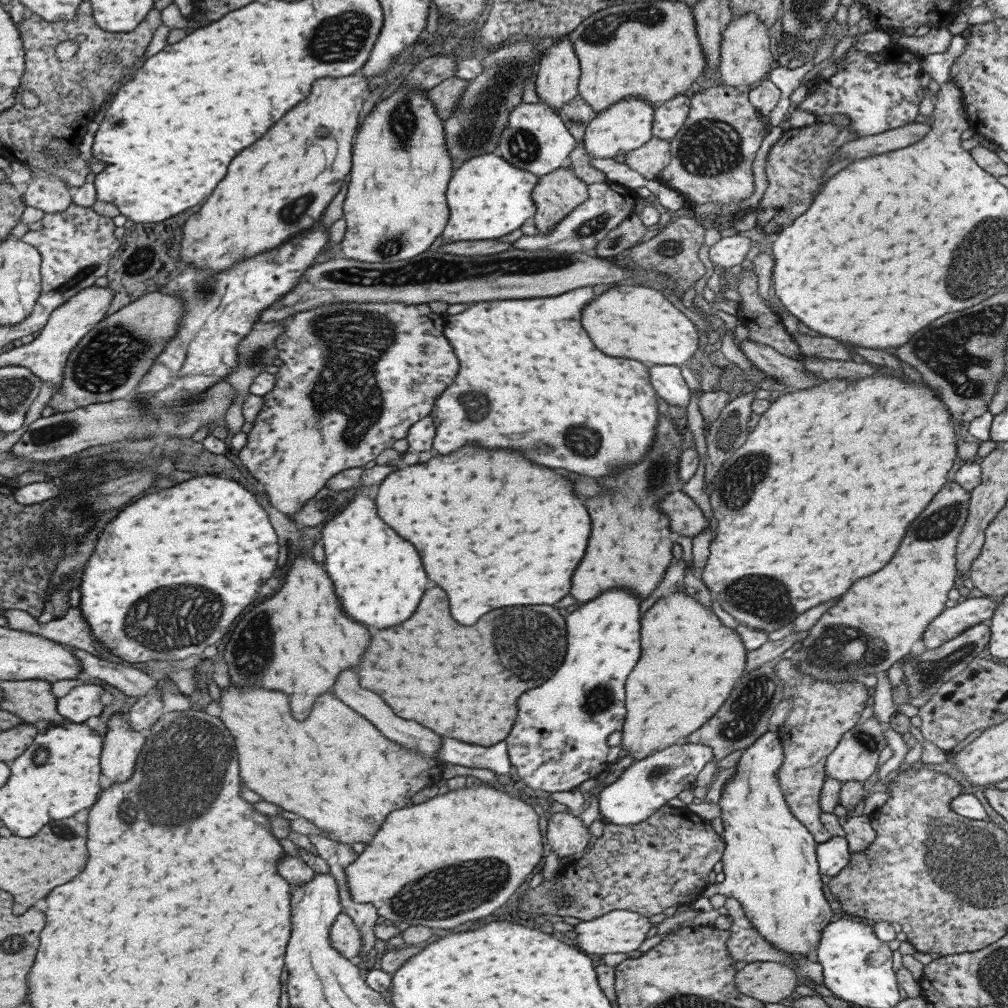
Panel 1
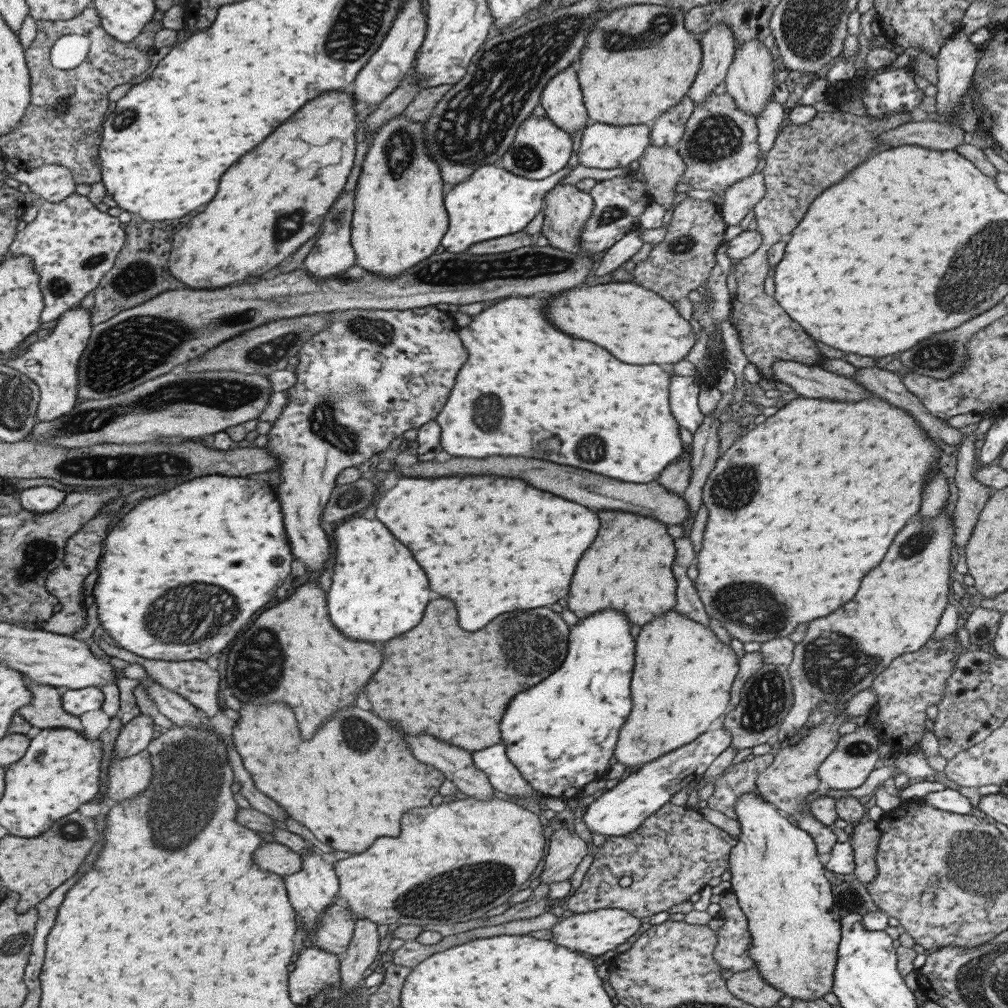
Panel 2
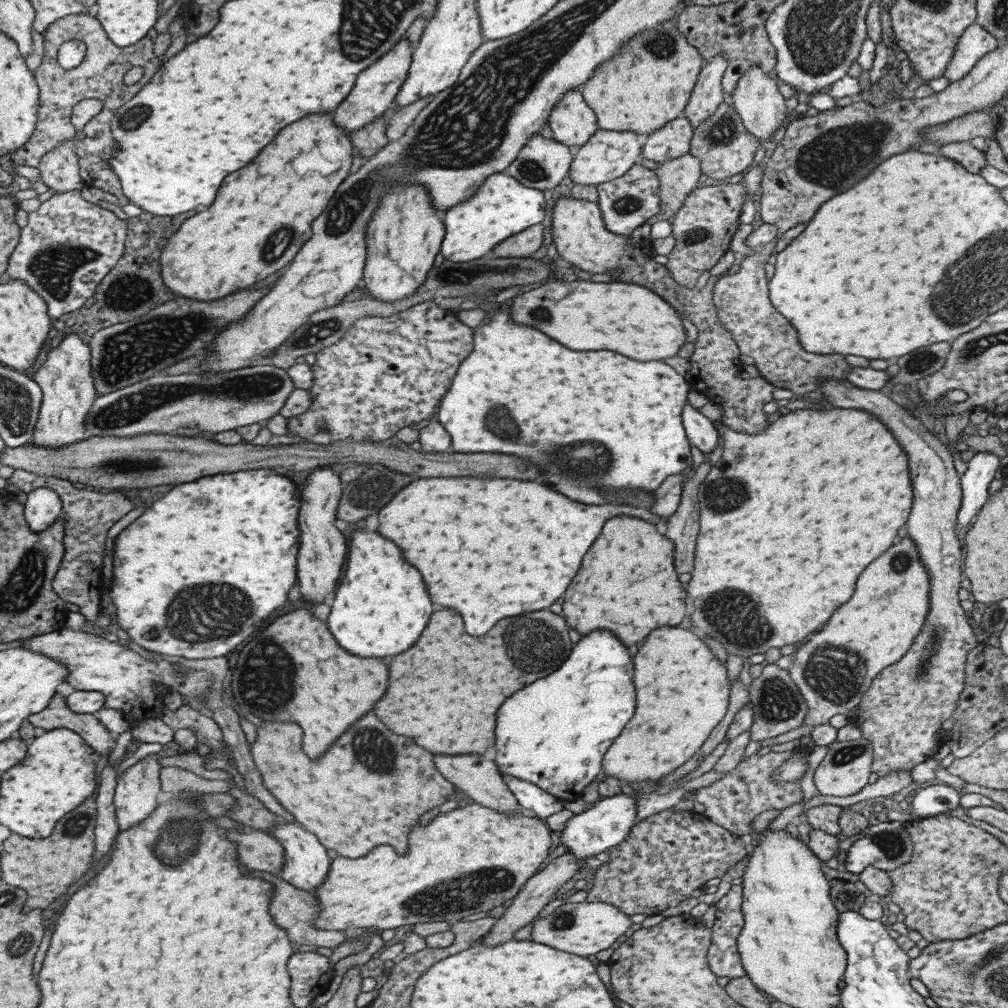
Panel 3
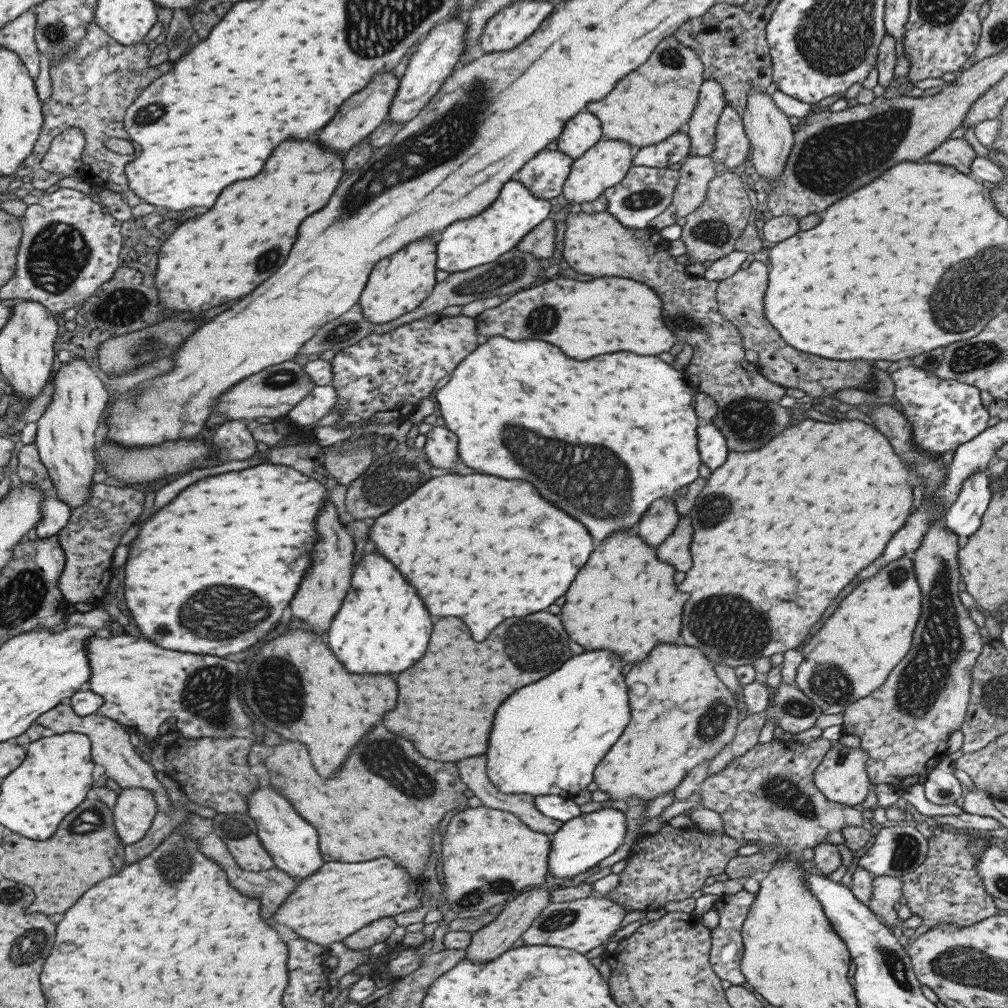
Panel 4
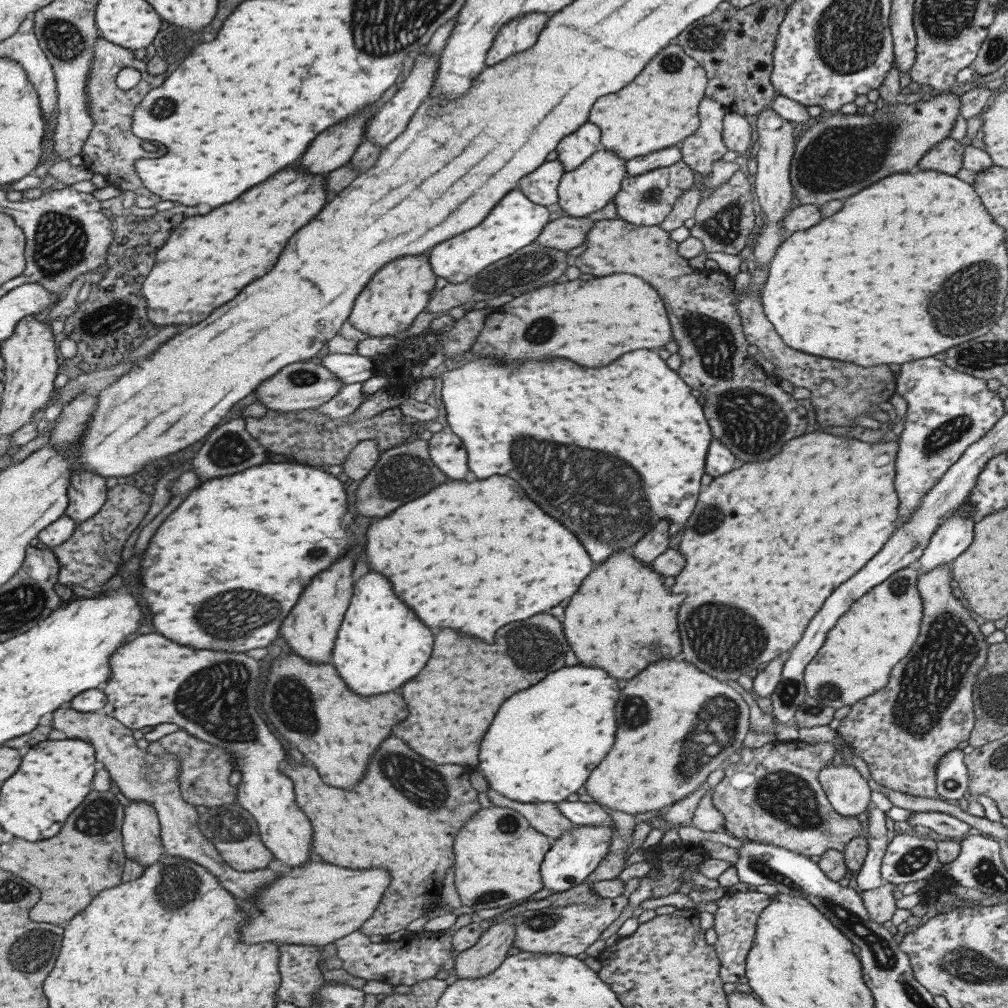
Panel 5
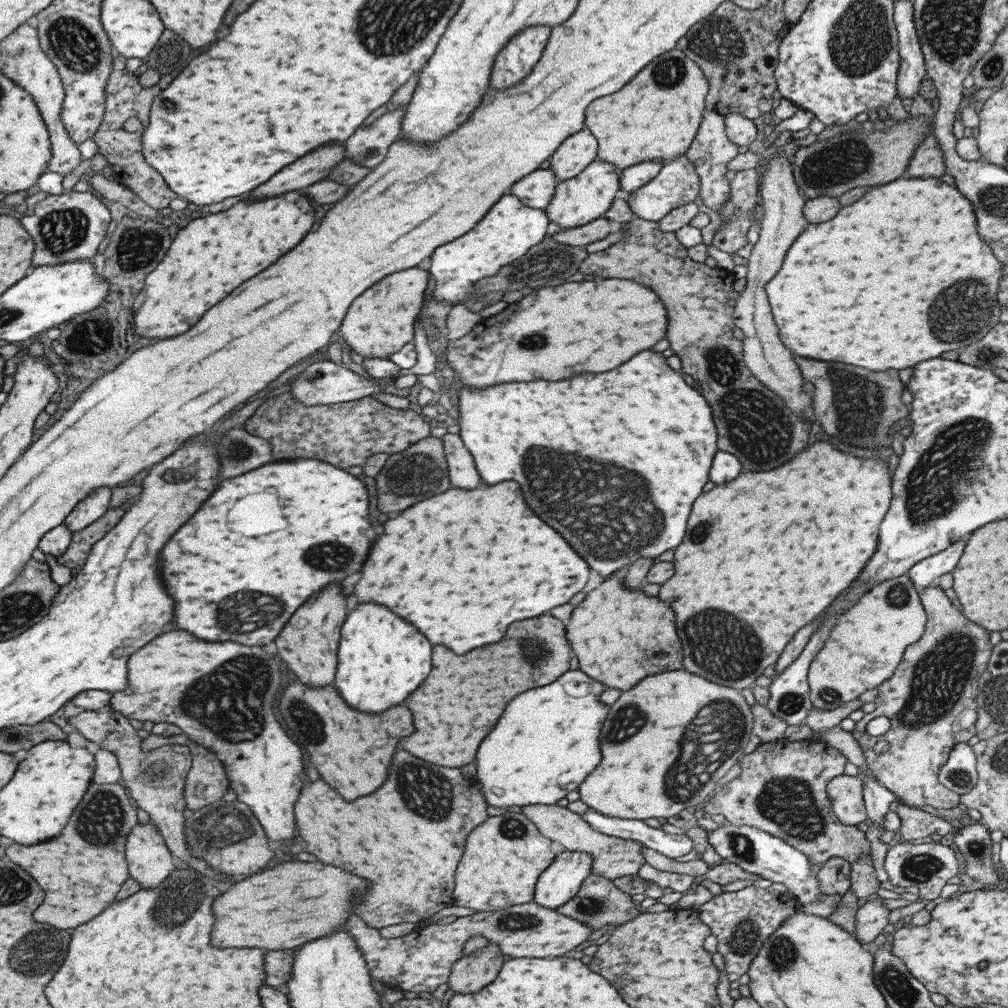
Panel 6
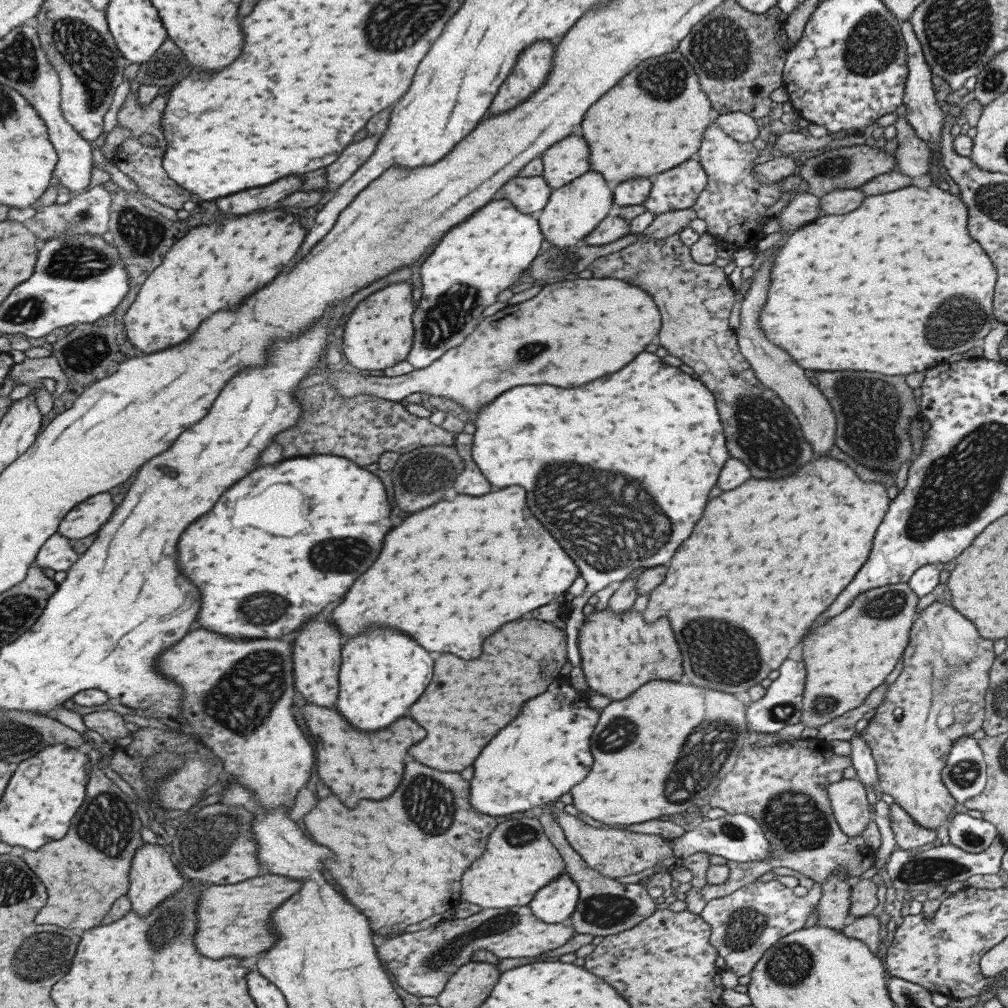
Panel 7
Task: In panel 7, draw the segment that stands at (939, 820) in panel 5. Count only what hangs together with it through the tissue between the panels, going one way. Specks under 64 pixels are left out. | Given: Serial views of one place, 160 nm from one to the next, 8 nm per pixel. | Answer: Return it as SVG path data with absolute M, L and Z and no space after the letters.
M894 802L889 807L889 828L893 832L896 846L909 851L916 846L932 842L936 838L936 832L925 830L906 814L906 812Z

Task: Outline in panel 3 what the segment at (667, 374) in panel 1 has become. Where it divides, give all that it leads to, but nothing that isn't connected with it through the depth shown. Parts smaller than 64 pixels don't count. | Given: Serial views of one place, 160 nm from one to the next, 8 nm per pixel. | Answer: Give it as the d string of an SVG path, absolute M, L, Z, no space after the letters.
M684 402L681 409L681 424L691 446L708 454L717 444L717 431L705 416L701 415L691 404Z

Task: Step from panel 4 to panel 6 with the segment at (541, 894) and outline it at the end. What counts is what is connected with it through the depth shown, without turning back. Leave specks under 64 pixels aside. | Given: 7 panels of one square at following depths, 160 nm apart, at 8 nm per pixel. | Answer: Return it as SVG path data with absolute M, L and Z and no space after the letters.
M489 942L483 948L458 959L451 965L450 975L446 980L448 988L455 993L475 992L487 986L503 964L500 948Z

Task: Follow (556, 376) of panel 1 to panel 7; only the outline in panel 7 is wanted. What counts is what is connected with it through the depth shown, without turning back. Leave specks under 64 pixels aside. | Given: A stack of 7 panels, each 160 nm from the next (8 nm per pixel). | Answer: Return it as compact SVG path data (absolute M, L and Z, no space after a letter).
M641 352L625 368L621 368L621 370L617 370L617 372L605 376L605 378L591 380L589 384L583 384L579 388L553 388L553 386L509 388L509 390L505 390L505 392L501 392L499 396L493 398L491 402L479 408L469 421L475 427L475 431L472 433L470 455L485 480L491 486L499 486L499 488L507 488L507 486L517 484L527 492L527 508L545 526L545 530L557 540L557 544L561 544L561 548L565 548L567 556L577 564L579 576L586 582L584 593L574 596L570 603L570 611L564 620L563 631L566 633L566 660L573 665L573 669L567 675L568 683L575 689L575 692L582 693L584 697L587 697L588 686L580 667L576 633L582 623L581 615L587 610L586 600L597 590L605 588L609 582L621 582L633 572L639 572L642 569L657 566L657 564L665 564L671 558L671 554L675 552L675 548L689 536L689 532L693 528L693 522L697 522L703 512L709 488L715 486L717 474L723 466L723 462L729 458L727 450L725 450L725 438L723 438L721 424L719 424L719 418L717 418L717 410L715 410L715 400L713 400L711 392L701 382L689 378L687 374L679 372L673 366L665 366L661 362L661 358L657 358L655 354Z

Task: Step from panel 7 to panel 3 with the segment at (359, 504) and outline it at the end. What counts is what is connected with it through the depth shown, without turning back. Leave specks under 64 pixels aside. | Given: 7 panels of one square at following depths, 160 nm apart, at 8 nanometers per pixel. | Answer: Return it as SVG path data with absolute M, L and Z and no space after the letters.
M269 470L215 474L213 478L205 476L189 484L179 484L163 498L151 502L145 512L127 526L127 532L123 530L113 542L109 598L115 608L117 626L125 631L131 642L149 652L189 660L229 654L243 638L265 626L267 618L283 606L287 590L295 582L297 504L299 496L295 496L295 484L283 476L269 474Z

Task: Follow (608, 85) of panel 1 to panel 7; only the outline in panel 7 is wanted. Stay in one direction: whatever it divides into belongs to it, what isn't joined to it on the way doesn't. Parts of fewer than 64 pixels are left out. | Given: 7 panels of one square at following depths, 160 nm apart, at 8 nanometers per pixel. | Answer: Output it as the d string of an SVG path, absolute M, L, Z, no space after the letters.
M675 50L661 56L654 56L653 58L649 58L649 60L643 60L637 68L633 68L633 72L629 72L627 76L623 76L621 84L615 84L609 92L605 92L605 96L601 95L601 98L585 111L579 124L578 133L585 139L589 147L588 163L590 170L598 172L612 188L613 185L630 178L650 178L657 173L665 172L678 164L684 163L685 160L694 158L701 142L702 132L713 120L712 114L712 106L708 101L707 95L701 90L697 75L693 72L692 66L684 56L681 56L679 51Z

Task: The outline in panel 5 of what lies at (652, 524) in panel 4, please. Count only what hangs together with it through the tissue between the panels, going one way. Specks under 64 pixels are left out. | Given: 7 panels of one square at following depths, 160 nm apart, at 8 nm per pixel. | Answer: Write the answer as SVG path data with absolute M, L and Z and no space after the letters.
M665 519L658 520L653 526L650 532L645 533L630 550L631 555L644 565L649 564L653 558L657 558L657 554L661 554L667 548L670 538L668 522Z

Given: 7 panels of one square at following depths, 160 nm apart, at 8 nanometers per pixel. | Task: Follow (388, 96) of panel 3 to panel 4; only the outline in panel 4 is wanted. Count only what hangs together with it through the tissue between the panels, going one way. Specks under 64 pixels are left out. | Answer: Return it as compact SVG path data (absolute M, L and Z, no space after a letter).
M392 72L375 74L371 78L371 82L361 89L361 92L357 92L355 96L349 96L349 100L345 100L345 104L341 104L337 114L321 130L319 142L337 154L345 154L353 145L367 138L370 132L384 122L397 87L398 79L392 75Z

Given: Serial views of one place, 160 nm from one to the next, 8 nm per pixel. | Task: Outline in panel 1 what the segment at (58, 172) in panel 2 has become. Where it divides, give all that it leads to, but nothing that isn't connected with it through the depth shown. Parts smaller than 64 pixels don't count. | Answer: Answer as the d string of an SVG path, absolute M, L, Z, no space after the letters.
M36 172L23 195L28 206L39 208L44 214L55 214L72 204L71 192L63 178Z

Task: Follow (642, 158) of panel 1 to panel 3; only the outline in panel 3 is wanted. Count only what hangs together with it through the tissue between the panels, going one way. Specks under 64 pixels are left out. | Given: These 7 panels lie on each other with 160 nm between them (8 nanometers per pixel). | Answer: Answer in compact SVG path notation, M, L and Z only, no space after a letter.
M688 152L658 162L653 171L658 180L659 212L648 218L646 223L649 226L674 216L683 204L683 199L696 188L697 178L701 175L699 161Z

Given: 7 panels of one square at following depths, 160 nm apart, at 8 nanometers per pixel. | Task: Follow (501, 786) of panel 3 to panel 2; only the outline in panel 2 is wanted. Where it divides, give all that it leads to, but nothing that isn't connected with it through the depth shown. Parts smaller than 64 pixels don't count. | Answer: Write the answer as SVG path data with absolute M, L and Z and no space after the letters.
M403 734L403 740L409 744L409 750L411 750L415 759L421 760L422 763L427 762L427 764L441 771L444 778L450 780L467 797L475 797L477 800L493 797L493 788L489 784L485 773L473 764L471 754L468 751L455 748L455 746L451 746L447 742L441 742L433 736L427 736L427 734L417 734L417 736Z

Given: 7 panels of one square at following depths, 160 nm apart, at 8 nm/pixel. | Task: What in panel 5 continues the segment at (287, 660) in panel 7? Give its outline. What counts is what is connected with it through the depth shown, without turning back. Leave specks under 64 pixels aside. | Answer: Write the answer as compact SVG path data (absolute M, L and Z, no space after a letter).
M143 634L127 644L119 645L108 660L111 664L111 675L107 686L101 687L107 702L99 711L115 718L132 731L145 726L172 723L203 742L229 750L234 759L233 770L241 772L240 781L236 785L235 802L254 818L263 846L271 851L272 858L277 858L285 866L301 866L303 862L307 862L313 834L309 820L295 804L291 779L277 770L279 762L283 762L285 758L283 748L259 718L259 710L255 712L255 706L260 702L255 700L255 694L259 698L261 691L257 690L261 678L259 662L245 654L185 648L165 640L159 634Z

